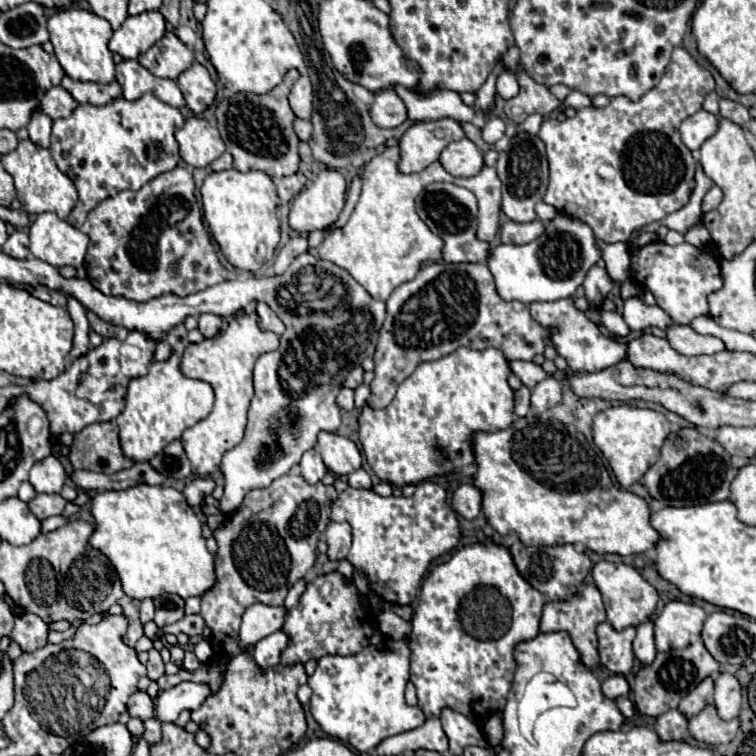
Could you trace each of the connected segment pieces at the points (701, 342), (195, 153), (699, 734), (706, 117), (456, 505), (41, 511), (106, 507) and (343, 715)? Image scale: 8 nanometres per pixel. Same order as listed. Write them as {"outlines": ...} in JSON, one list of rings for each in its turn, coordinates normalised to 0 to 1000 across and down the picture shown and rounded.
{"outlines":[[[[884,431],[881,450],[897,466],[926,466],[926,468],[944,468],[958,463],[958,452],[947,444],[929,444],[918,439],[913,431]]],[[[265,153],[246,159],[243,169],[233,175],[233,188],[241,212],[254,222],[270,222],[299,201],[288,172]]],[[[934,934],[923,947],[918,947],[913,955],[910,955],[910,966],[913,971],[923,979],[923,981],[931,981],[931,984],[963,984],[974,968],[976,968],[976,950],[960,955],[960,952],[952,952],[950,944],[947,944],[947,937],[944,934]]],[[[926,146],[921,148],[918,153],[907,156],[899,167],[899,180],[902,180],[902,188],[918,201],[923,198],[944,175],[950,172],[950,153],[934,148],[934,146]]],[[[614,640],[614,643],[606,643],[601,648],[601,656],[598,656],[598,675],[606,677],[608,683],[624,688],[635,680],[638,675],[638,653],[632,646],[622,643],[622,640]]],[[[48,653],[48,656],[37,664],[40,677],[42,677],[48,685],[53,685],[53,688],[82,680],[85,667],[87,667],[87,661],[85,661],[79,653]]],[[[185,640],[159,651],[132,651],[122,659],[119,677],[124,683],[127,698],[116,717],[122,725],[132,728],[135,733],[140,733],[140,738],[146,738],[167,788],[190,794],[209,791],[212,786],[235,786],[246,794],[251,788],[267,788],[286,770],[283,735],[275,730],[272,714],[267,712],[267,693],[235,648]]],[[[513,847],[508,854],[484,854],[479,862],[468,868],[429,868],[421,873],[418,889],[407,897],[407,907],[413,910],[413,926],[410,926],[410,942],[415,952],[423,958],[423,963],[439,974],[447,976],[463,987],[468,987],[474,995],[489,995],[497,989],[508,976],[553,963],[561,958],[561,944],[553,934],[540,934],[534,929],[534,910],[540,905],[540,878],[542,878],[542,857],[537,847]]]]}

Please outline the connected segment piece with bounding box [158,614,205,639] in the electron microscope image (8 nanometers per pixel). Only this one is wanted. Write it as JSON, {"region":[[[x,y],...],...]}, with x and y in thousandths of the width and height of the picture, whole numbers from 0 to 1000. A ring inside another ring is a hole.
{"region":[[[263,812],[245,813],[235,823],[210,832],[209,843],[213,845],[218,839],[226,837],[235,840],[238,836],[254,843],[266,840],[270,829],[271,823]]]}

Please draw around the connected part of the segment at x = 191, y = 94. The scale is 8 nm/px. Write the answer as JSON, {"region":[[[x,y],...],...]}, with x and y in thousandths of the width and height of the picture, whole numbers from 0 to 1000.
{"region":[[[257,82],[246,95],[238,98],[238,103],[233,106],[243,130],[246,130],[246,138],[254,148],[259,151],[267,151],[275,140],[283,138],[286,132],[286,111],[280,108],[275,93]]]}

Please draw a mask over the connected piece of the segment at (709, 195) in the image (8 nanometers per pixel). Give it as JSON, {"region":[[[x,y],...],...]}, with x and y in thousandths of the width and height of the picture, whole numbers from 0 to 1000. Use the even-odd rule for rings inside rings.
{"region":[[[942,246],[942,249],[934,254],[931,265],[929,265],[929,280],[944,278],[952,267],[955,267],[955,251],[952,251],[950,246]]]}

